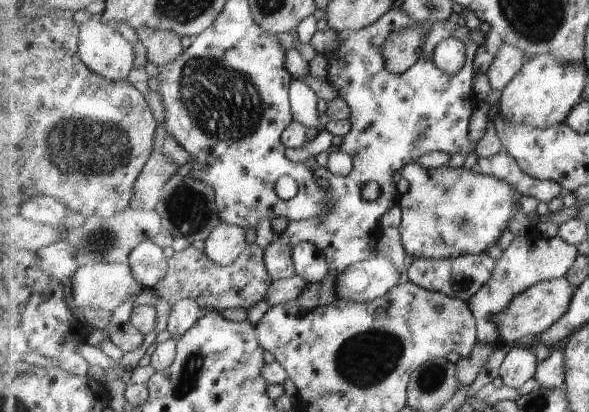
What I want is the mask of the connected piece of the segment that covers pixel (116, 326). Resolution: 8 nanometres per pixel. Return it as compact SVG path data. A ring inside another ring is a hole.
M127 299L125 303L117 305L112 311L106 328L110 341L124 354L135 351L145 341L145 334L129 321L134 304L135 299Z

